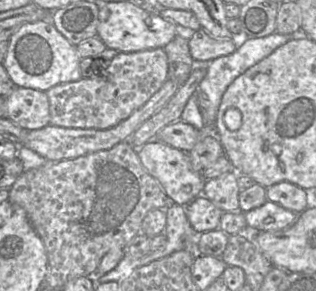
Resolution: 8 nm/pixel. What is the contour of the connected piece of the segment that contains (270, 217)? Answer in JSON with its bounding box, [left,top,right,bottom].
[244,200,299,232]

